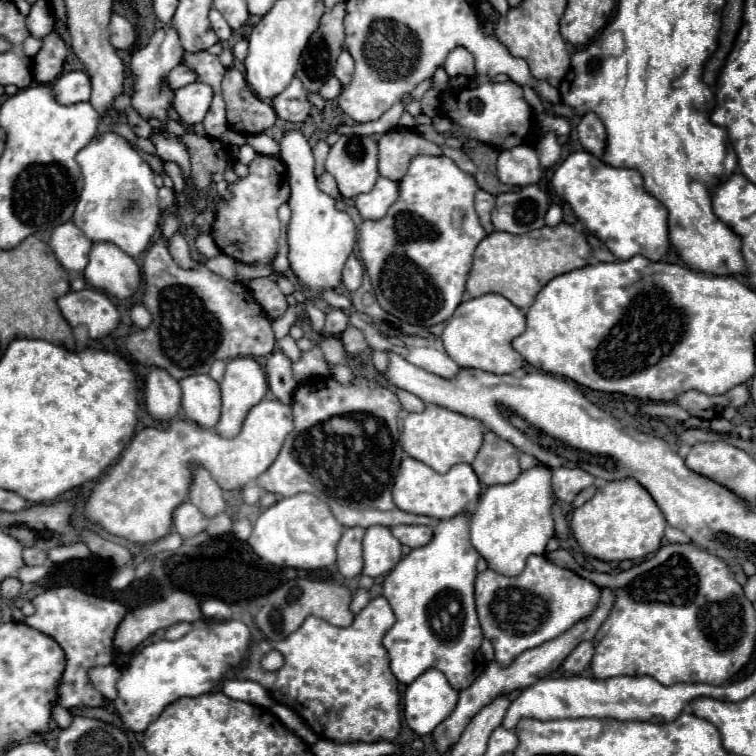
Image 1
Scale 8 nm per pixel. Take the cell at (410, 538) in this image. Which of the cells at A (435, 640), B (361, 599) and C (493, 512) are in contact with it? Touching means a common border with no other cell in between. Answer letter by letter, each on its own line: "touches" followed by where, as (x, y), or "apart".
A: touches (428, 542)
B: apart
C: apart

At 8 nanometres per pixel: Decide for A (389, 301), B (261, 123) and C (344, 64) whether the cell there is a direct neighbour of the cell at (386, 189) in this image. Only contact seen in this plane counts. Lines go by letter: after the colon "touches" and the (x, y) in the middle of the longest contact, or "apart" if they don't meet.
A: touches (388, 208)
B: apart
C: apart

